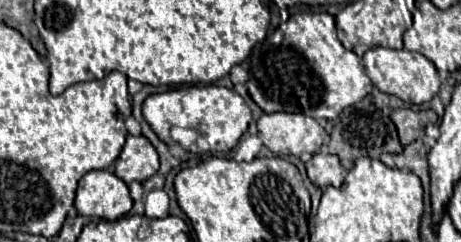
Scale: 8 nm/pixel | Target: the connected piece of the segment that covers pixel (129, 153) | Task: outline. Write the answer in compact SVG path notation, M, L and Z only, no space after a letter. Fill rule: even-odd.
M128 135L126 145L116 159L116 175L124 181L146 181L158 171L158 153L144 135Z

